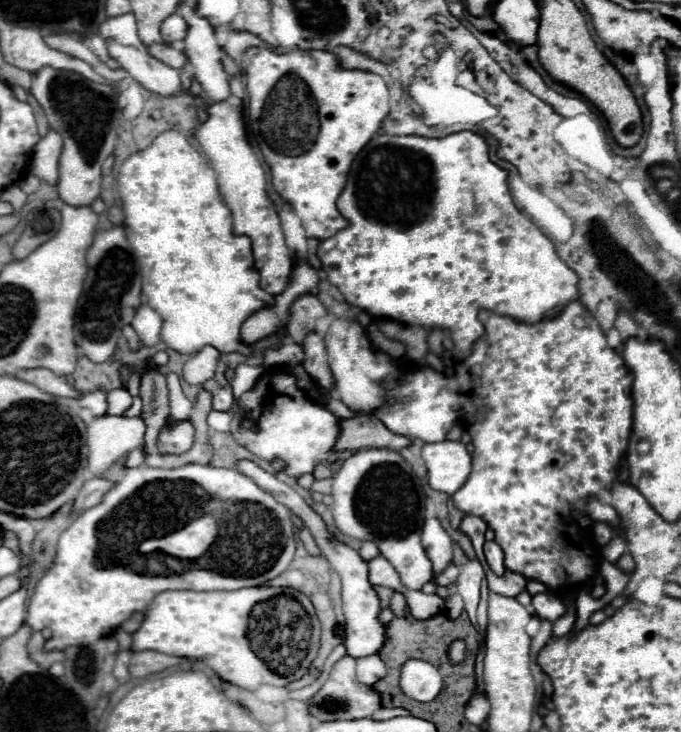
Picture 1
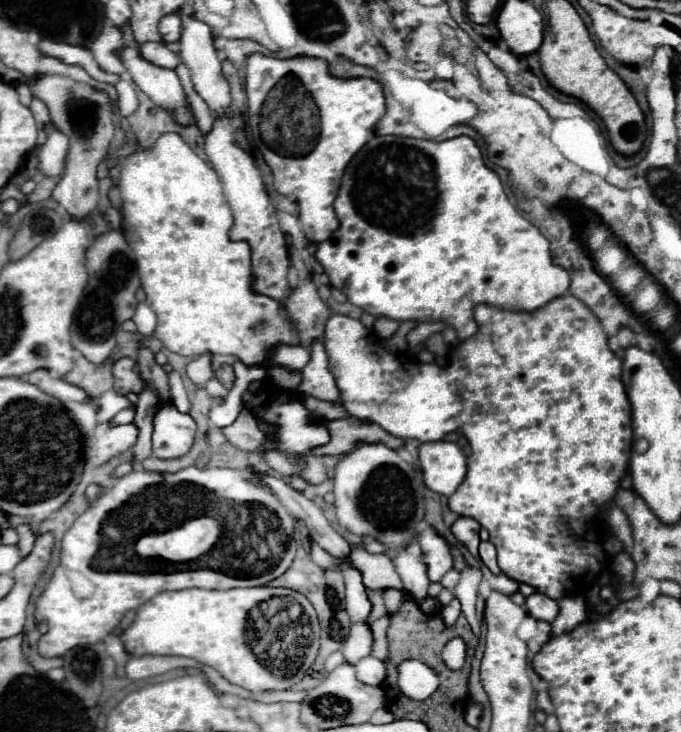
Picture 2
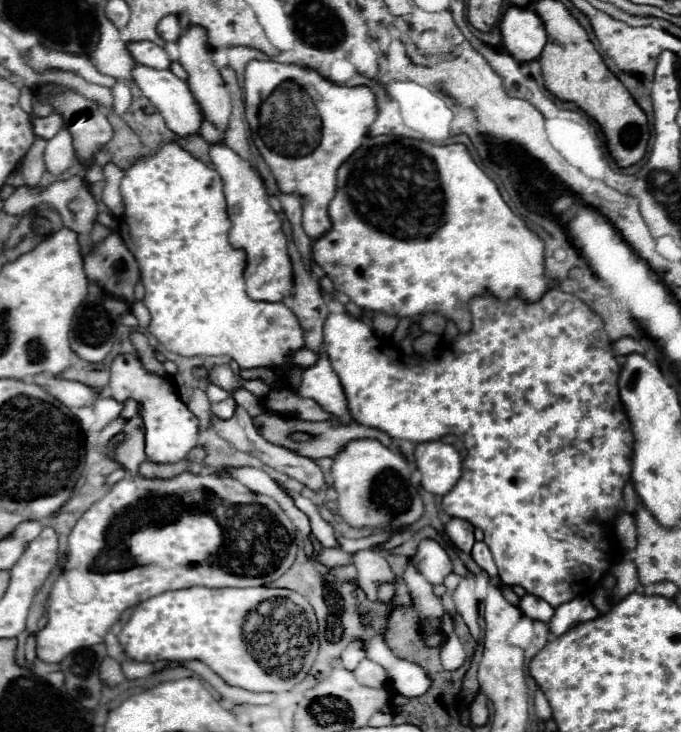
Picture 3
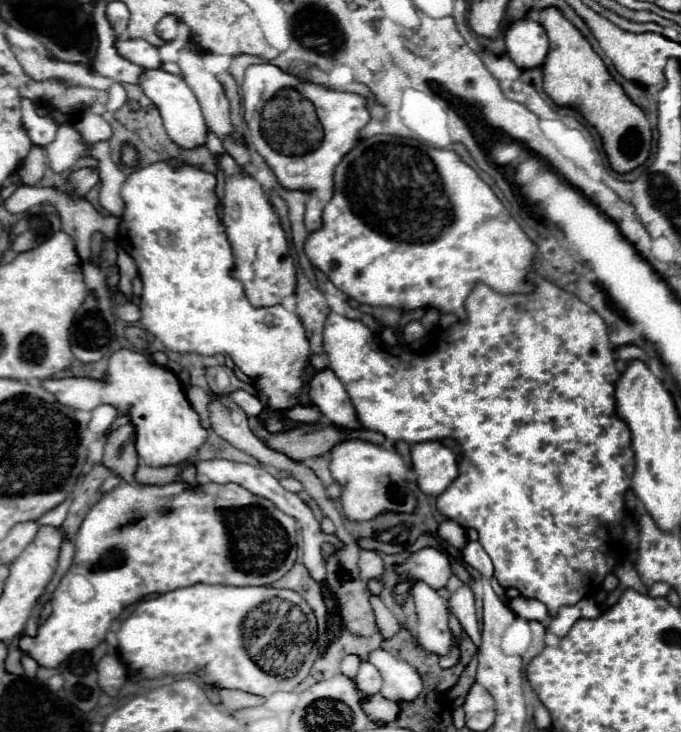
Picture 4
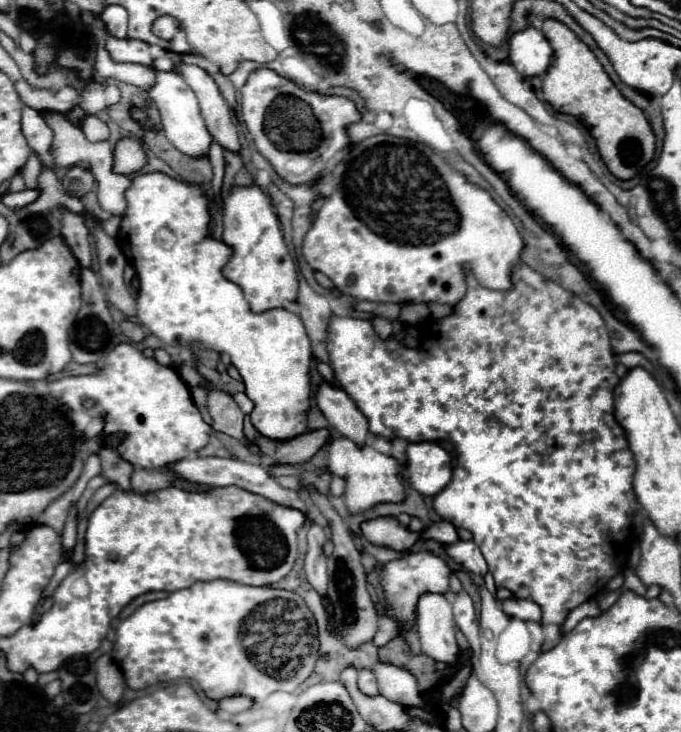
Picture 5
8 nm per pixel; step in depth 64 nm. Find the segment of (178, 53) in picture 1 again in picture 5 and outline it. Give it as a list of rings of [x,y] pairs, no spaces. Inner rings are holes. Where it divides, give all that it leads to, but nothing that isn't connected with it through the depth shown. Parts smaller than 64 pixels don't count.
[[[114,36],[106,38],[106,48],[110,52],[110,56],[116,62],[134,62],[134,64],[142,64],[152,68],[152,54],[150,54],[150,44],[142,42],[142,40],[118,40]]]

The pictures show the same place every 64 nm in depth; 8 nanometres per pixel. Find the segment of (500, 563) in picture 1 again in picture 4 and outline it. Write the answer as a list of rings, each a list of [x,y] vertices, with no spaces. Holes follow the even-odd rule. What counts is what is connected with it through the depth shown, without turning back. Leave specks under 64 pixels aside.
[[[470,542],[464,550],[462,550],[462,556],[464,560],[474,566],[484,578],[492,578],[494,574],[494,566],[492,566],[492,560],[490,556],[486,554],[486,550],[478,544],[478,542]]]

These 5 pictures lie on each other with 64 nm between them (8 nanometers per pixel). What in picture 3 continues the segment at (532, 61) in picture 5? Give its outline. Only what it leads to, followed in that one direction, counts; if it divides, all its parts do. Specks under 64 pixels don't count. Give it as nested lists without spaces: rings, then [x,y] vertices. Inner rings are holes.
[[[510,6],[500,20],[500,32],[504,46],[518,62],[540,58],[548,40],[540,16],[530,6]]]

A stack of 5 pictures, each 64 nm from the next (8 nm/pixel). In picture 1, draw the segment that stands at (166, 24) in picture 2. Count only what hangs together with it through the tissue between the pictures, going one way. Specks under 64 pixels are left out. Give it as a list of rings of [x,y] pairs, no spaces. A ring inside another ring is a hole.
[[[172,14],[162,24],[162,38],[166,44],[180,42],[186,38],[186,30],[188,30],[186,20],[182,20],[182,16],[178,16],[178,14]]]

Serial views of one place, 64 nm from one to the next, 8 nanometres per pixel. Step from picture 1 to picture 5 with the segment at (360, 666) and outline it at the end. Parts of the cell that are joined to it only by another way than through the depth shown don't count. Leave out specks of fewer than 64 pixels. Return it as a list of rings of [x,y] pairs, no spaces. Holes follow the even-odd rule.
[[[362,668],[358,672],[358,688],[368,694],[368,696],[376,696],[378,694],[378,682],[376,682],[376,676],[372,670],[368,668]]]

